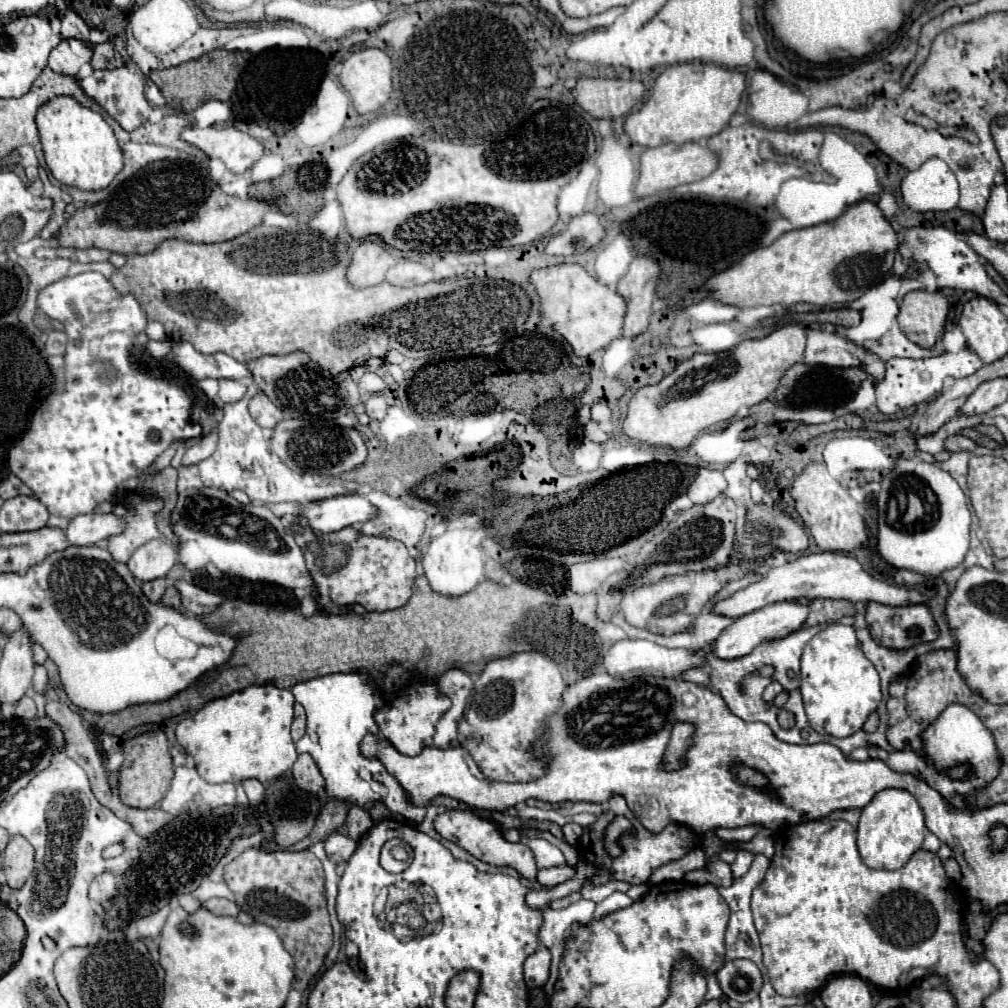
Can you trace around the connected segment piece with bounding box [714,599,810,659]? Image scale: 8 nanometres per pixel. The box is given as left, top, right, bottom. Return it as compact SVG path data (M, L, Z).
M794 599L794 601L780 601L780 603L772 603L772 605L766 605L758 611L752 611L744 617L738 617L738 621L728 627L720 639L716 641L714 645L714 651L718 657L722 659L732 659L732 657L742 657L746 653L750 653L758 643L762 641L768 641L768 639L780 639L780 637L788 637L796 631L802 629L802 625L806 623L810 615L810 603L806 601L800 601L800 599Z

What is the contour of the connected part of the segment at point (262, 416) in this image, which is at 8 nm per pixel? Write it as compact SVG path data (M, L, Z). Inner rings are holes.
M258 393L258 395L250 401L248 409L250 409L252 417L256 419L256 423L258 423L260 427L268 427L268 429L274 429L274 427L282 421L282 417L284 417L284 413L282 413L264 393Z

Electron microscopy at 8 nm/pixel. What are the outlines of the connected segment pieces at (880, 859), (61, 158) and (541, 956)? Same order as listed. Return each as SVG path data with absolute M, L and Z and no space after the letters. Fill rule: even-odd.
M884 789L862 809L858 823L858 851L872 869L900 869L912 853L922 847L924 833L924 813L916 797L904 789Z
M58 95L40 105L36 113L36 125L44 149L46 163L54 175L64 185L72 185L78 189L106 189L110 181L122 169L122 151L114 137L112 127L104 121L104 117L80 105L74 97Z
M540 947L528 959L524 961L524 979L530 989L542 987L548 981L548 969L550 969L550 953L548 949Z

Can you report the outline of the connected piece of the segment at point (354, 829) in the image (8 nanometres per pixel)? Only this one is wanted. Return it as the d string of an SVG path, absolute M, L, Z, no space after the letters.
M352 803L348 807L348 817L346 817L346 825L350 833L368 833L368 829L372 827L372 819L370 813L364 811L362 807L358 807L356 803Z

